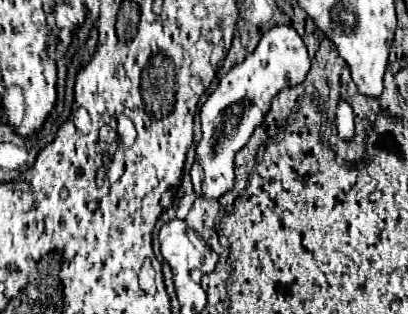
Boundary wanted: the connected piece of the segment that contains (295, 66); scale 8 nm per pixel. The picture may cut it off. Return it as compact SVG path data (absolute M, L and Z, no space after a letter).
M277 25L261 37L257 49L247 55L241 65L235 65L229 73L221 77L217 89L207 97L201 107L203 137L197 145L197 159L191 169L191 181L199 197L219 199L233 187L235 153L245 147L253 129L261 125L265 113L269 111L271 99L281 89L299 85L305 79L309 67L311 59L299 33L291 25Z

